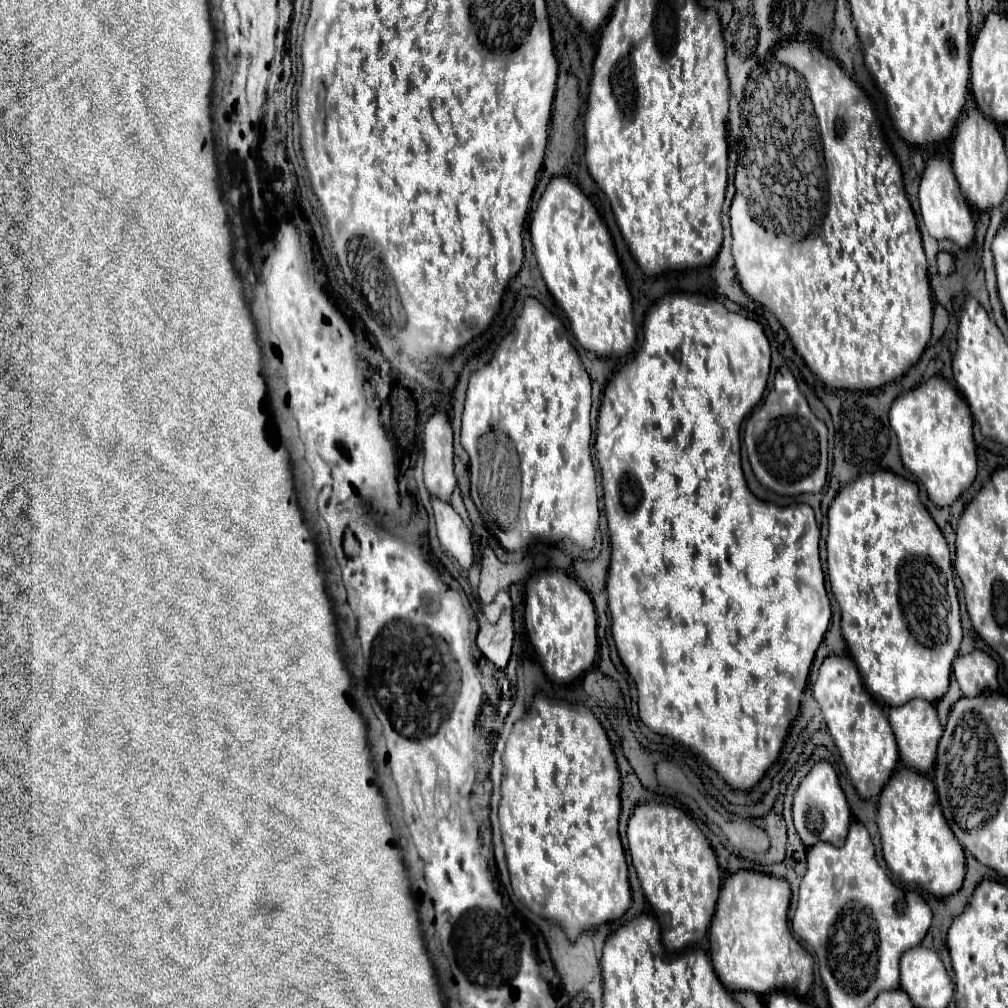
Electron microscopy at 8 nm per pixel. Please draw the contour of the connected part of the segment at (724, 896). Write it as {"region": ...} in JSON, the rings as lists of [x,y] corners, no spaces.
{"region":[[[738,870],[734,876],[730,874],[720,890],[716,914],[710,926],[710,956],[714,970],[726,990],[752,990],[756,994],[764,994],[770,988],[778,988],[798,998],[804,998],[812,986],[814,974],[814,958],[804,950],[804,946],[792,936],[788,930],[788,906],[790,906],[790,884],[784,878],[768,876],[756,870]]]}

